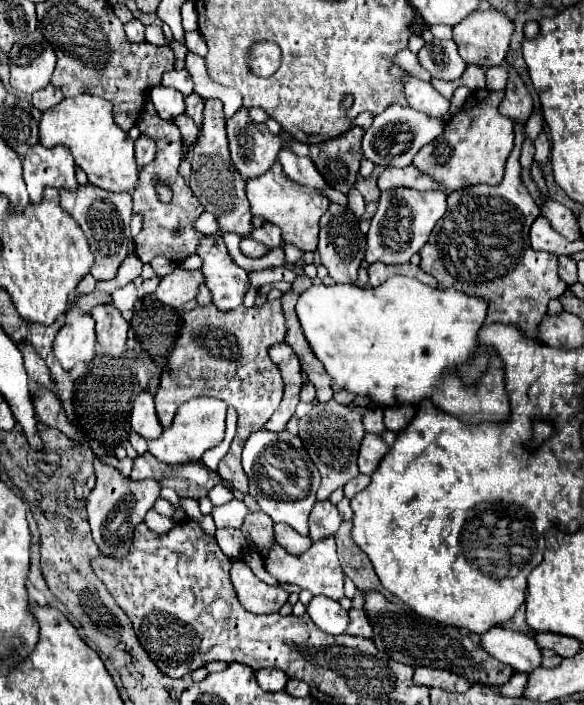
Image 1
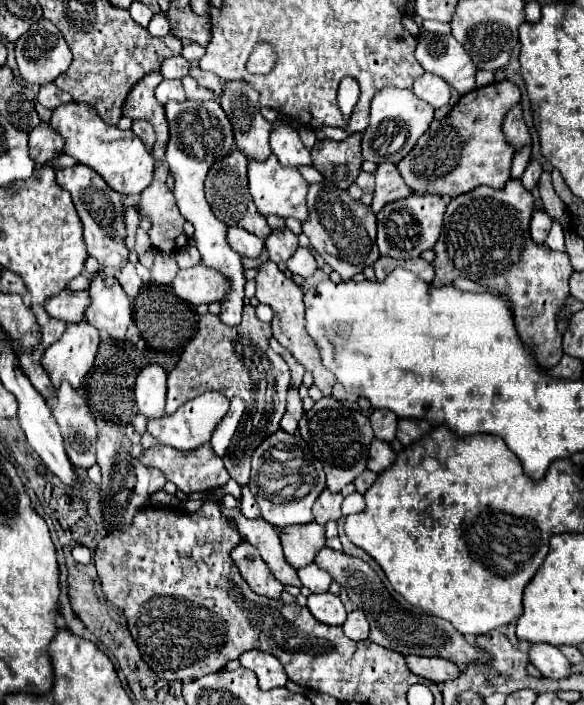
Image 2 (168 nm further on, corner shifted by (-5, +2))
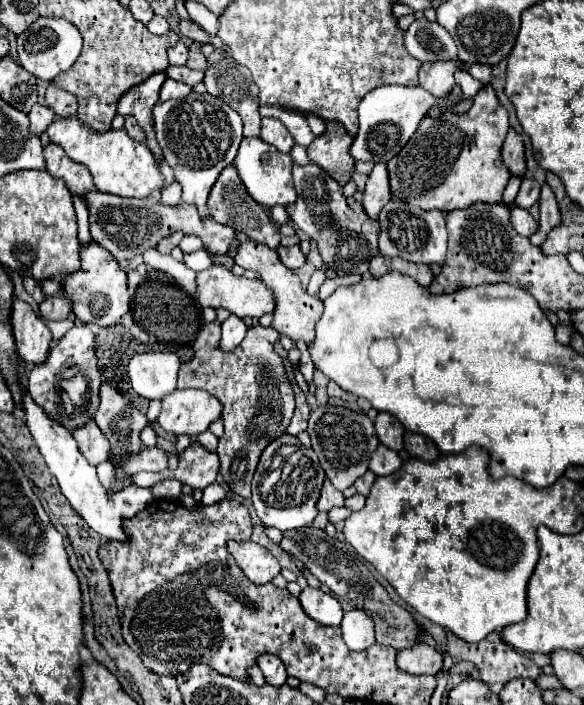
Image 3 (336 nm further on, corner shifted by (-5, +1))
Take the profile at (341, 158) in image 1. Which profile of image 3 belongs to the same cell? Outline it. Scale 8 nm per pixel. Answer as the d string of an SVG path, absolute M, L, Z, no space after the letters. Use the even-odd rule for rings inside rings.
M326 122L326 128L326 134L314 138L308 146L308 158L344 186L354 172L354 158L350 154L354 138L348 136L342 124Z

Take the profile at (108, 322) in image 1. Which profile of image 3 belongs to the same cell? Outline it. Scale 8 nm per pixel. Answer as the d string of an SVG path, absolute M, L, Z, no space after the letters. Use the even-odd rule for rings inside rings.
M88 244L88 246L82 246L82 266L78 272L74 272L72 276L68 276L64 282L64 292L68 298L72 298L72 310L76 314L76 318L84 324L98 324L98 326L116 326L120 324L120 318L130 312L130 294L126 290L126 272L118 266L118 262L114 260L114 256L104 250L102 246L98 244Z

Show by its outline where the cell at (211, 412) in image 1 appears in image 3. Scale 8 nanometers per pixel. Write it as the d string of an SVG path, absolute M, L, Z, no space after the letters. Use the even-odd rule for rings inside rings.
M176 390L162 400L158 424L164 432L198 436L222 416L218 398L204 390Z

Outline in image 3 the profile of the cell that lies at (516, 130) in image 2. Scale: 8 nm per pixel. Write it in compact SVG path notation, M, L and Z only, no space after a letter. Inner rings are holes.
M514 128L508 130L508 136L506 136L504 146L502 146L502 158L504 158L504 164L508 166L508 170L514 176L522 176L524 174L524 170L526 170L524 144L522 144L520 134Z

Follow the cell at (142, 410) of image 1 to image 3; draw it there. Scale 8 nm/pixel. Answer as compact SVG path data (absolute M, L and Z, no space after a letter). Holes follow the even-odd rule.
M172 352L136 354L128 364L134 392L146 400L162 400L176 390L180 358Z

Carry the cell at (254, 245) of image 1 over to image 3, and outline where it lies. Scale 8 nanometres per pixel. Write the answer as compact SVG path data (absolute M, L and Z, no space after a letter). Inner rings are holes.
M90 192L88 194L88 210L90 210L90 232L92 238L106 248L118 262L130 260L136 254L146 252L150 246L160 242L162 238L174 234L176 230L182 230L186 234L198 234L208 246L210 252L220 252L226 254L236 238L234 228L218 224L216 220L200 220L196 216L196 208L190 204L180 204L180 206L164 206L156 204L150 200L138 200L138 198L118 198L112 194L102 194L102 192Z

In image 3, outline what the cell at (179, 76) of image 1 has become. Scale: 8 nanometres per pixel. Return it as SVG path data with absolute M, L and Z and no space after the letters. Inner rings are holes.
M180 40L176 46L172 46L168 50L168 58L170 58L170 66L184 66L188 60L188 48L186 44Z

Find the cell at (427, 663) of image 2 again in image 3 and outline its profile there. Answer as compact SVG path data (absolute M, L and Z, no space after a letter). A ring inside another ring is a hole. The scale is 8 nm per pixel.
M416 644L414 648L406 648L398 652L396 664L400 670L408 674L430 674L436 676L442 670L444 656L428 644Z

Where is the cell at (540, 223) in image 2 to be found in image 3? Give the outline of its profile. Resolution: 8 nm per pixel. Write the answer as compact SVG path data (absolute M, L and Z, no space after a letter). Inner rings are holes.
M518 206L512 208L512 224L520 236L532 236L538 230L538 222L530 216L530 212Z

